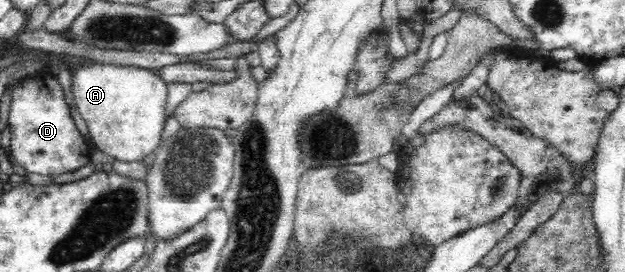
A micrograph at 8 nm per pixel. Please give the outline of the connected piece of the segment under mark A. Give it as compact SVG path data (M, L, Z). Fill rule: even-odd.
M100 63L72 72L75 108L84 119L90 142L114 161L142 163L161 146L166 119L167 83L154 71L136 67L104 67Z

